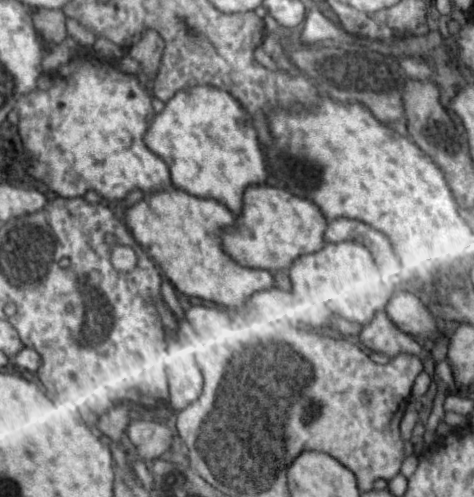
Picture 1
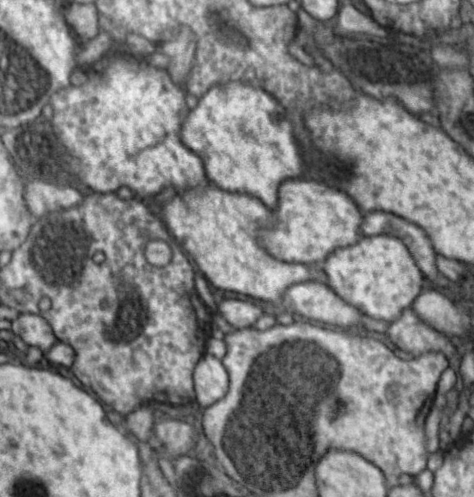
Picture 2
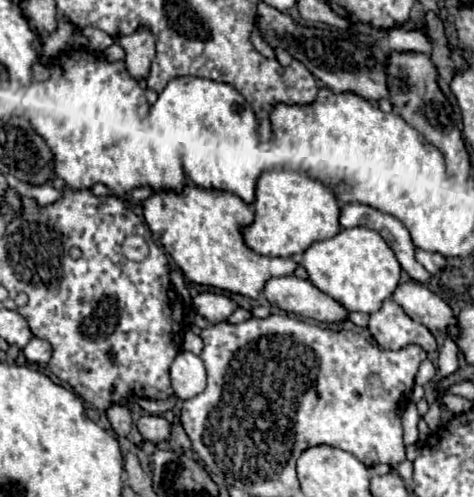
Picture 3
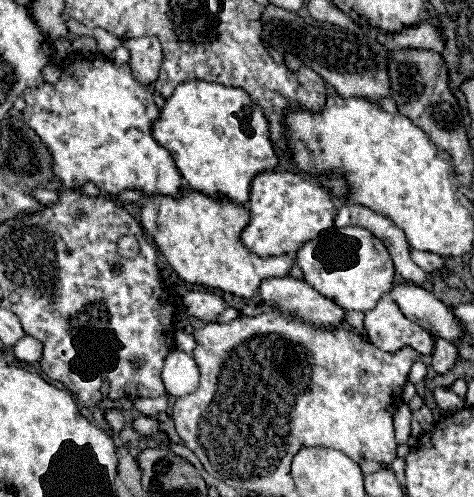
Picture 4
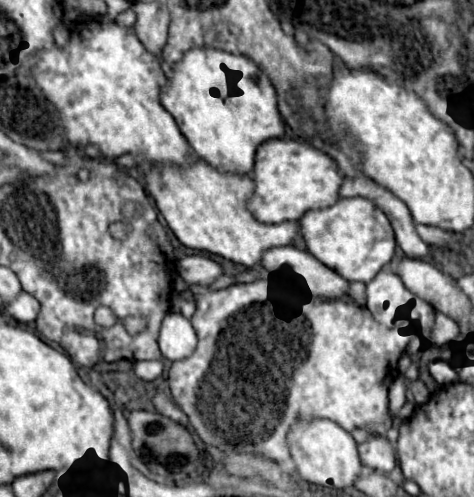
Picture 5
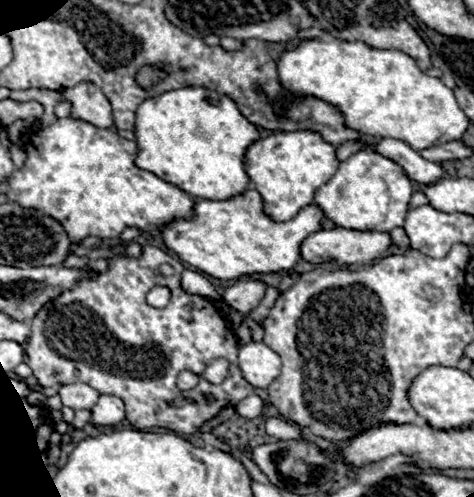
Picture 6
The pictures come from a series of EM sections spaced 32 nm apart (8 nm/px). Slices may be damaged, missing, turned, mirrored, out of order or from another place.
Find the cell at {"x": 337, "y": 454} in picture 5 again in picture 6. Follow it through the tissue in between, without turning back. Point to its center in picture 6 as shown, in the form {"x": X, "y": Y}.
{"x": 447, "y": 397}

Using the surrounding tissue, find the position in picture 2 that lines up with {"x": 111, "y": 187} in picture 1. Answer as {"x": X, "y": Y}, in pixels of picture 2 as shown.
{"x": 145, "y": 181}

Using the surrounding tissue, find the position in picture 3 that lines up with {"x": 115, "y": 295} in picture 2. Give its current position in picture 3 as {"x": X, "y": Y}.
{"x": 92, "y": 290}

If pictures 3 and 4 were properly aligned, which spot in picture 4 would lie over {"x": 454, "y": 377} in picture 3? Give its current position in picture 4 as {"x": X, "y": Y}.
{"x": 447, "y": 376}

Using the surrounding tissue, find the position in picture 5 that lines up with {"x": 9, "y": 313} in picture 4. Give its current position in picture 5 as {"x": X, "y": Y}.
{"x": 8, "y": 271}

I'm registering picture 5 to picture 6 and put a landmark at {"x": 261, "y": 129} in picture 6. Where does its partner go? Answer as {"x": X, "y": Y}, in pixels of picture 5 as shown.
{"x": 289, "y": 131}

